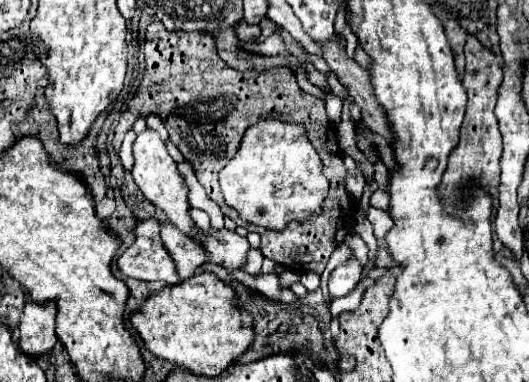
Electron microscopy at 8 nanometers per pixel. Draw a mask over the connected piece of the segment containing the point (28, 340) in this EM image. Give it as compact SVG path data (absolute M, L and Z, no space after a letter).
M28 302L22 312L20 320L20 348L24 354L32 358L40 358L52 352L54 344L58 342L54 332L54 318L56 306L54 302L46 302L42 306Z

